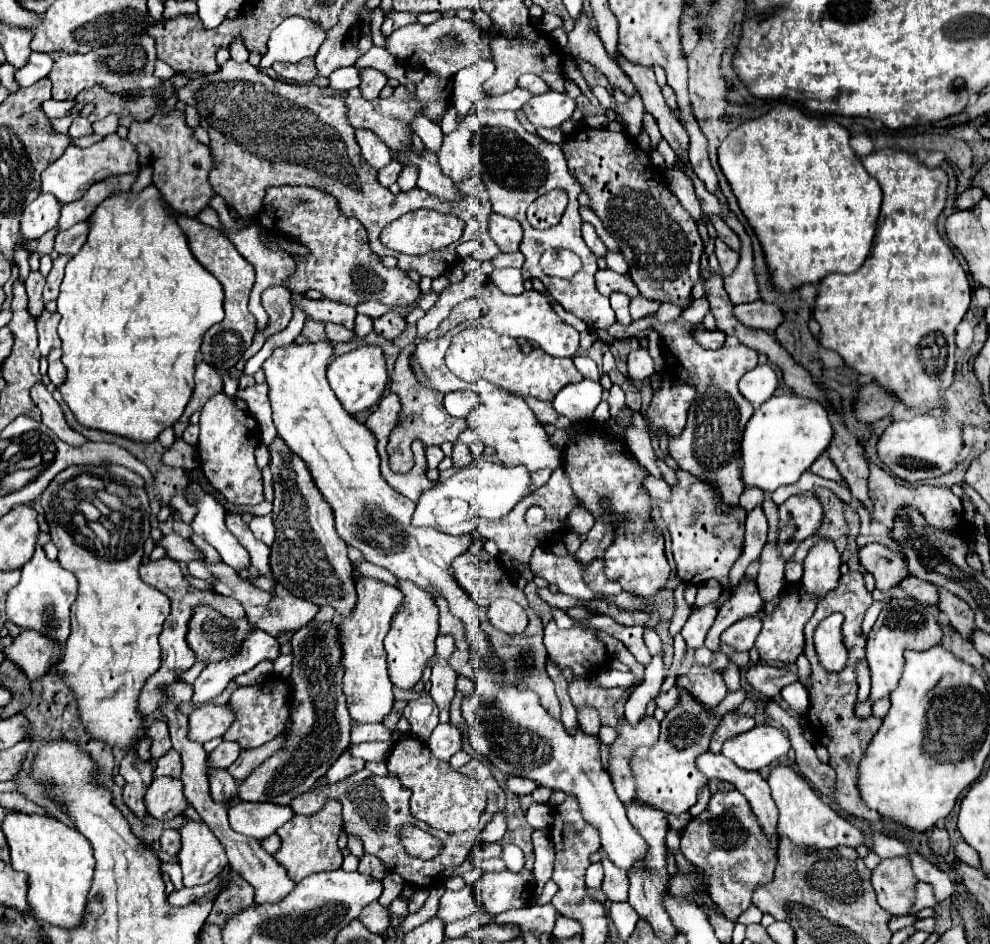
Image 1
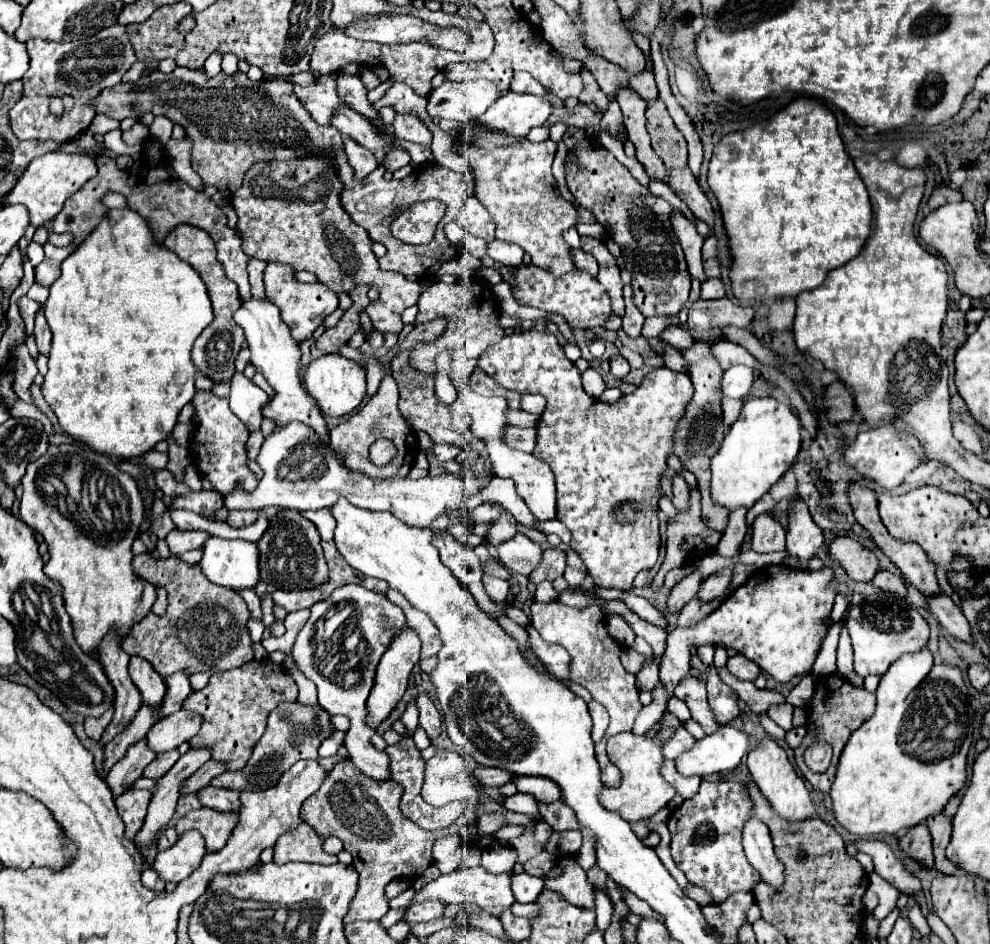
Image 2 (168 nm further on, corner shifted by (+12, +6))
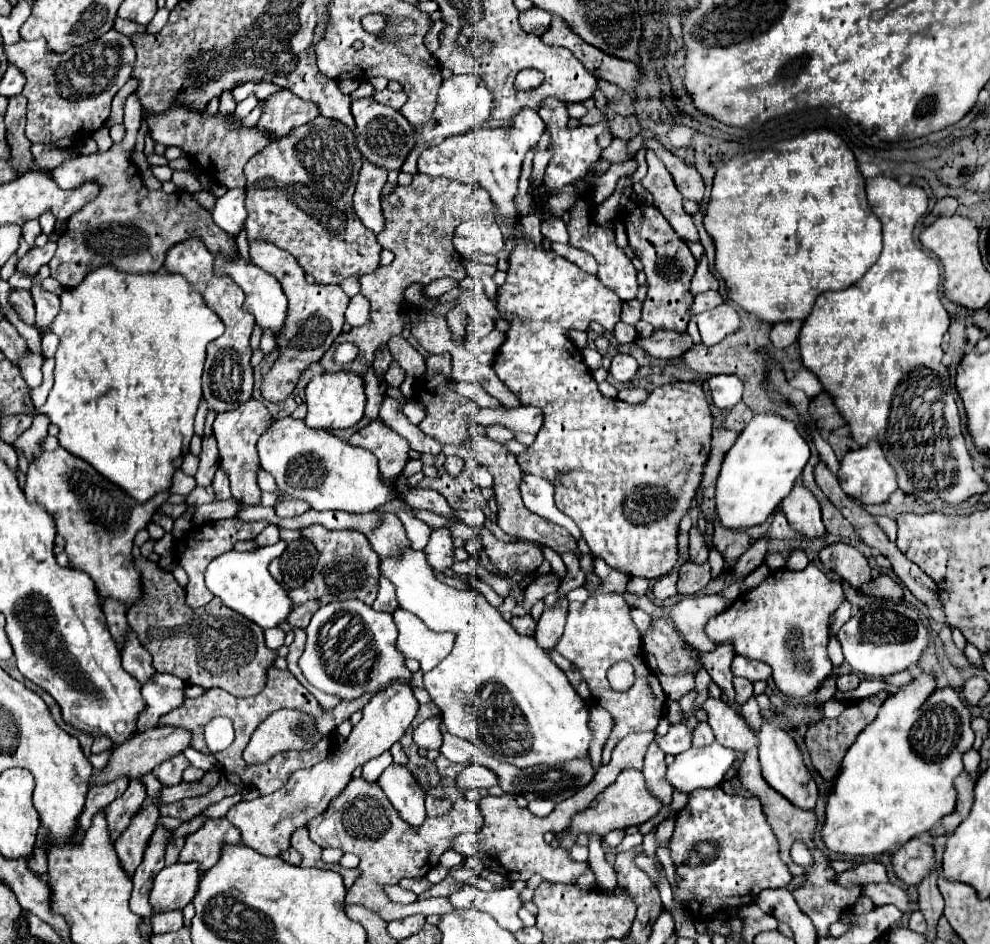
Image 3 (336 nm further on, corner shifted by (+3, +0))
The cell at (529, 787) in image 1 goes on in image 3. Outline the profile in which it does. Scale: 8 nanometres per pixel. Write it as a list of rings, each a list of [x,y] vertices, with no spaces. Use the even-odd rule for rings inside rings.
[[[467,765],[465,771],[461,771],[457,775],[457,787],[459,789],[489,789],[493,785],[499,785],[499,779],[497,775],[487,769],[487,767],[481,767],[481,765]]]

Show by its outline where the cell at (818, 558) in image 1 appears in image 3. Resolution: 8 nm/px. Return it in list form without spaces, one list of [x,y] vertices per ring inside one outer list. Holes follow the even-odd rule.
[[[797,483],[791,489],[785,501],[781,501],[781,509],[785,511],[791,529],[799,531],[803,539],[813,541],[825,537],[825,527],[821,523],[821,511],[817,499],[801,483]]]

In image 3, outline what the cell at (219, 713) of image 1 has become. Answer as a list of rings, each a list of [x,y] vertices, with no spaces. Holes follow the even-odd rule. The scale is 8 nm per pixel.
[[[165,725],[165,727],[155,727],[151,731],[145,731],[129,741],[125,741],[123,745],[115,747],[113,749],[113,755],[111,755],[111,761],[109,765],[99,773],[97,779],[93,779],[93,783],[105,783],[105,781],[111,781],[115,775],[129,775],[131,779],[133,777],[139,777],[139,775],[145,775],[149,771],[153,771],[157,765],[161,765],[163,761],[183,753],[187,747],[191,745],[191,731],[185,729],[185,727],[171,727],[171,725]]]

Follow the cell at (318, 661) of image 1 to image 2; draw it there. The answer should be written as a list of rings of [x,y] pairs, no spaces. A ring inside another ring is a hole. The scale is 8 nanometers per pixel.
[[[280,703],[268,715],[268,725],[242,771],[230,773],[230,779],[212,779],[216,789],[260,789],[258,785],[282,777],[298,759],[318,759],[318,747],[330,733],[330,715],[322,707],[306,707],[300,703]]]

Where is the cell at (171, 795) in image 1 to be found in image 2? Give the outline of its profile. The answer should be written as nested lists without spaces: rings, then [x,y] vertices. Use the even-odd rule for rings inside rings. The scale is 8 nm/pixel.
[[[130,789],[116,799],[118,815],[122,817],[122,821],[126,825],[126,831],[124,831],[126,839],[134,841],[134,835],[140,831],[144,817],[146,817],[146,807],[150,803],[150,797],[152,797],[150,791]]]

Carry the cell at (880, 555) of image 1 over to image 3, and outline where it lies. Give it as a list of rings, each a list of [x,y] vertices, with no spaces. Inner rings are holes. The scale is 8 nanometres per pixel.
[[[847,543],[827,545],[819,553],[819,557],[827,569],[841,575],[841,579],[851,583],[855,589],[859,589],[861,585],[865,585],[873,579],[867,557],[861,551],[857,551],[853,545],[847,545]],[[835,563],[837,563],[837,567],[835,567]]]

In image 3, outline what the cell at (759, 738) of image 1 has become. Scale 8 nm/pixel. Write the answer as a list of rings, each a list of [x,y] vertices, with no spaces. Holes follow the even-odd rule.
[[[719,743],[691,747],[677,755],[667,767],[667,781],[683,793],[691,793],[693,789],[701,787],[719,787],[735,757],[735,749],[727,749]]]

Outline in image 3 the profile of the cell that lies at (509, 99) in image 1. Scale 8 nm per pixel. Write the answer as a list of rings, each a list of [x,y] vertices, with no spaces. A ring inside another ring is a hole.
[[[453,74],[451,79],[443,81],[443,85],[439,89],[439,99],[437,99],[437,107],[433,111],[433,117],[423,129],[419,129],[419,135],[425,143],[435,145],[435,143],[447,139],[449,135],[467,133],[491,117],[491,107],[493,107],[493,93],[489,91],[489,87],[485,85],[485,81],[479,75]]]

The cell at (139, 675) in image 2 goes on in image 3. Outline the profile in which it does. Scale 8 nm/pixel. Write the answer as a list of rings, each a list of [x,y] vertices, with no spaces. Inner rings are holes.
[[[135,633],[127,635],[127,643],[125,643],[125,649],[121,655],[123,655],[123,669],[129,675],[133,675],[141,685],[149,683],[155,677],[153,659],[149,657],[149,651],[145,647],[141,647]]]

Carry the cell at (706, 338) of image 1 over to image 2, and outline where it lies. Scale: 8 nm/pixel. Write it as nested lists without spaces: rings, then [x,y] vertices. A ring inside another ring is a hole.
[[[668,325],[662,333],[660,333],[660,341],[664,341],[666,345],[678,349],[678,351],[684,351],[688,349],[692,343],[694,343],[694,337],[692,333],[682,327],[682,325]]]

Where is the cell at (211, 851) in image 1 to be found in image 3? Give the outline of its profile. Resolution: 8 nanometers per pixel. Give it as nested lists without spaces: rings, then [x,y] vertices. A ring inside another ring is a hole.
[[[175,863],[163,867],[151,889],[151,905],[159,909],[183,909],[197,895],[197,887],[201,881],[199,863]]]

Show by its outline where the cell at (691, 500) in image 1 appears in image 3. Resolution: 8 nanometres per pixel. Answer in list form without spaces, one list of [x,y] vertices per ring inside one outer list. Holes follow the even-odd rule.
[[[672,571],[661,577],[661,579],[657,579],[657,583],[653,585],[653,595],[655,595],[655,599],[665,601],[665,599],[673,597],[673,595],[675,595],[675,585],[677,584],[677,579],[679,579],[677,571]]]

